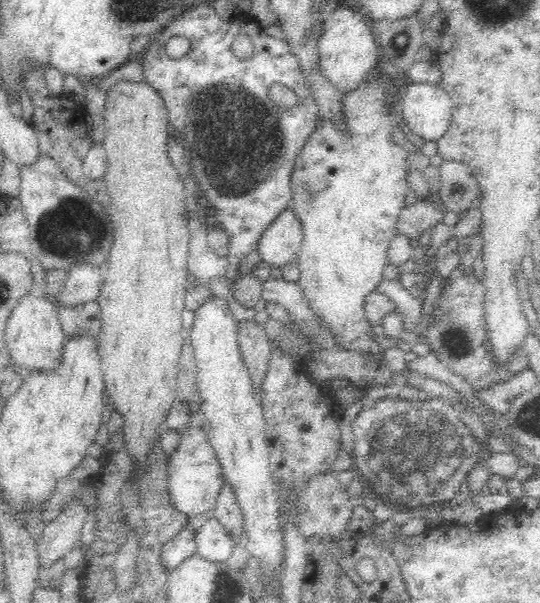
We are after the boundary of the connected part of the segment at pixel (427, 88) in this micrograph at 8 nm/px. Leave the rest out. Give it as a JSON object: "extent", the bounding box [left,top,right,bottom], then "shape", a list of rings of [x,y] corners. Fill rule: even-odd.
{"extent":[398,81,453,142],"shape":[[[411,81],[398,97],[405,131],[412,131],[424,142],[436,142],[448,133],[453,106],[440,86]]]}

